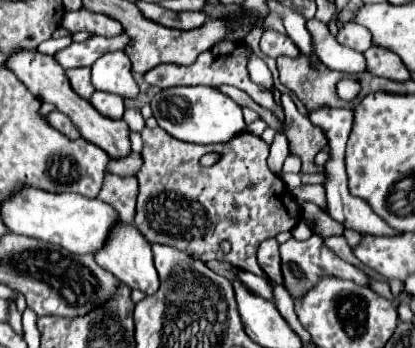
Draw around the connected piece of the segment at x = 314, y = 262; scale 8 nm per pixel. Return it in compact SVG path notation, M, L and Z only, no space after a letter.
M313 234L305 242L295 242L291 238L285 244L281 244L281 272L283 272L287 292L291 294L291 298L297 298L297 300L303 298L319 282L319 278L323 278L323 276L355 280L355 284L359 284L359 286L369 286L369 282L371 282L367 274L357 270L353 264L347 264L339 256L335 256L327 246L323 246L323 240L317 234Z

